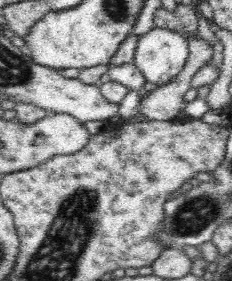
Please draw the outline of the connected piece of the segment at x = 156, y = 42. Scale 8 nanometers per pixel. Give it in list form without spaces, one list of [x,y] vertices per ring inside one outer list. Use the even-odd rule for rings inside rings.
[[[155,27],[147,34],[138,37],[133,63],[145,75],[147,81],[154,82],[159,87],[167,84],[169,80],[173,80],[183,70],[188,52],[187,38],[181,33]]]

